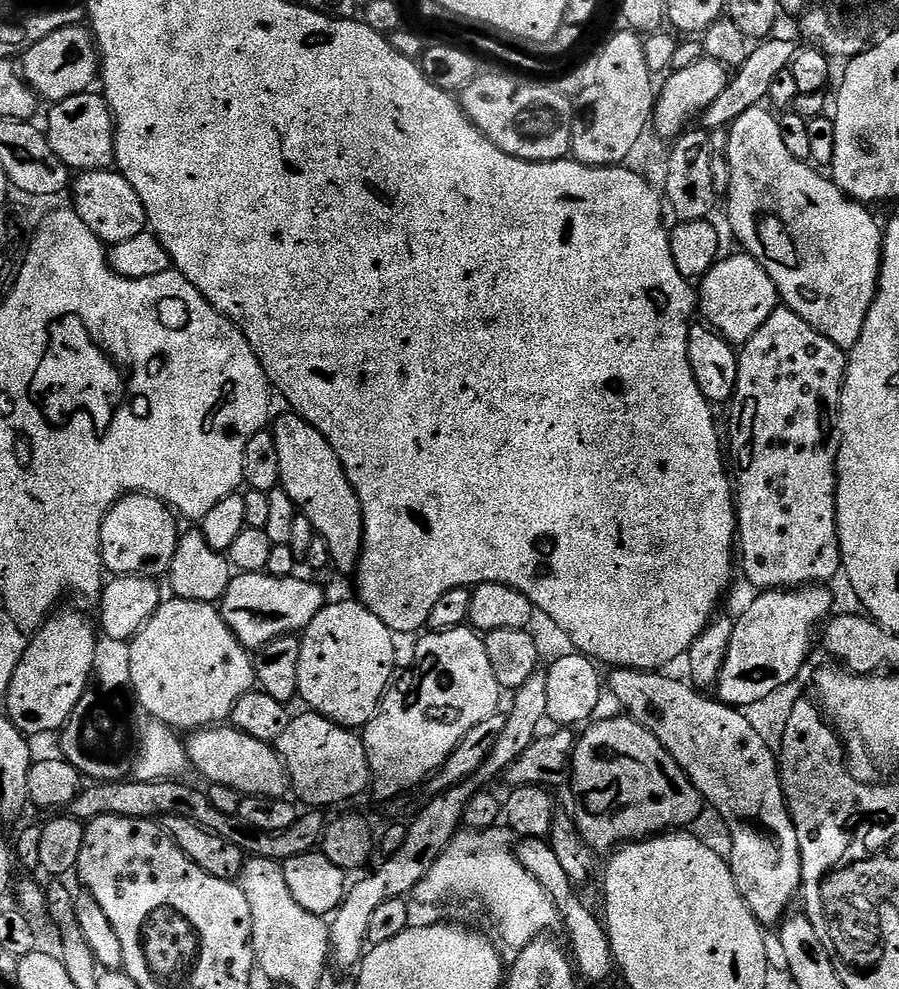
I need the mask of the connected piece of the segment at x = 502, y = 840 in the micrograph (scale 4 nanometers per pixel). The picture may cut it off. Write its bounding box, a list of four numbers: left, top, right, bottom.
[410,826,558,950]

